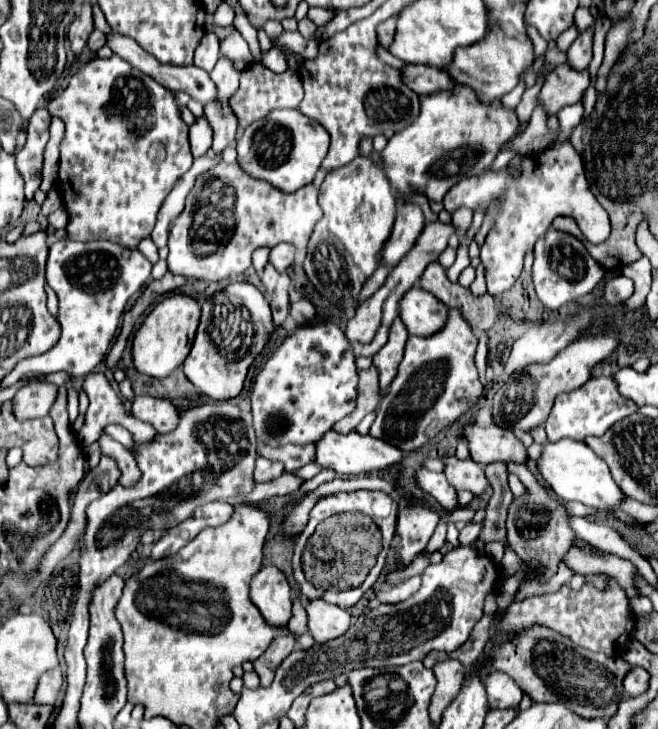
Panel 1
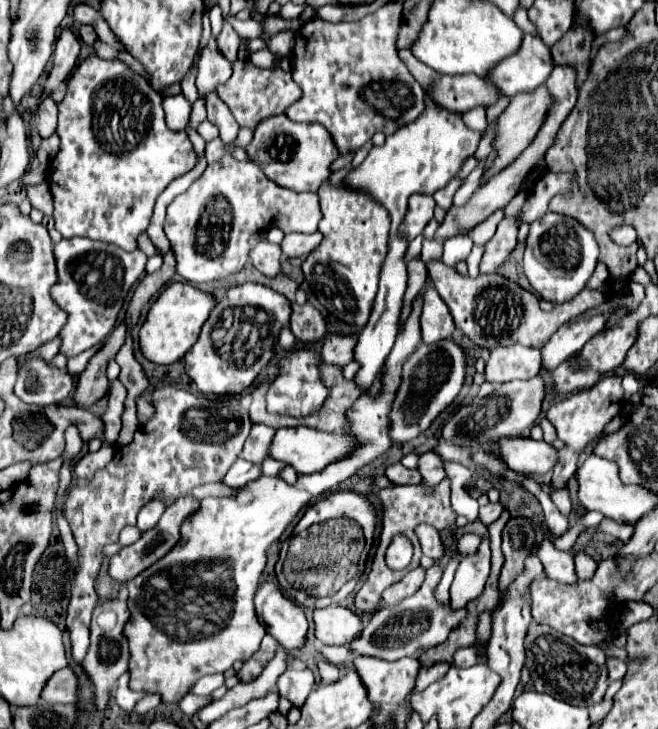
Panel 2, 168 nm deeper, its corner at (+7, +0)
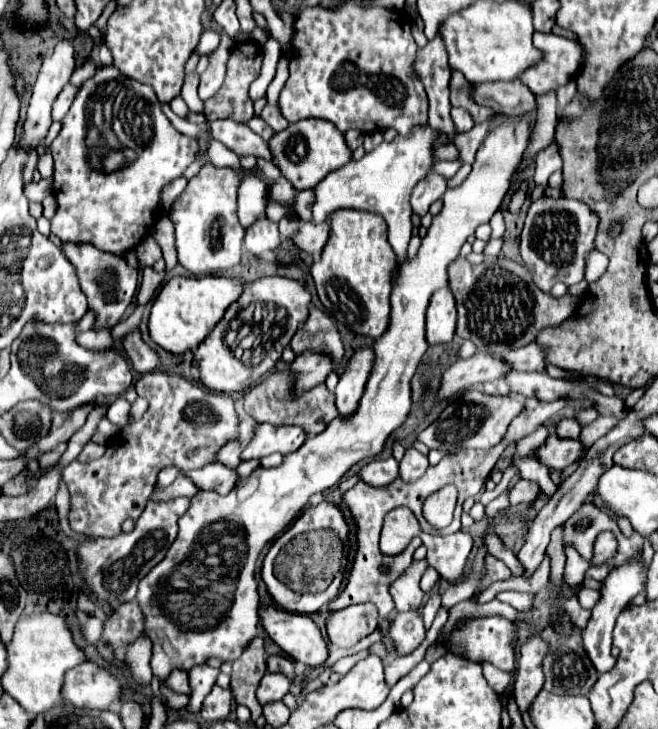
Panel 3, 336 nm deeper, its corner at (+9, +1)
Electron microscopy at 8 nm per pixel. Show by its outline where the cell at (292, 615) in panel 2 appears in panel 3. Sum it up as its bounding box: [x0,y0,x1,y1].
[260,604,328,666]

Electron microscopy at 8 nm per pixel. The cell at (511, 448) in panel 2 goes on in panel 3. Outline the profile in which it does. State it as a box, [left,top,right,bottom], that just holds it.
[536,434,582,470]

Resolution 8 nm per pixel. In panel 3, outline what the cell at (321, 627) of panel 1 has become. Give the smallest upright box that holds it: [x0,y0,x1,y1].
[326,604,378,648]

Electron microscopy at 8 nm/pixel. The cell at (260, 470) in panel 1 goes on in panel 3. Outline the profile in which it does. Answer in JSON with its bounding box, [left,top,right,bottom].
[186,462,238,494]

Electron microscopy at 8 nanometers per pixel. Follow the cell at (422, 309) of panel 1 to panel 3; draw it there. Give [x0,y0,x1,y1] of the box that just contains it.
[426,288,456,346]

